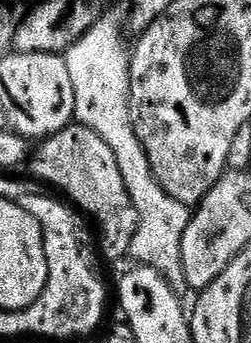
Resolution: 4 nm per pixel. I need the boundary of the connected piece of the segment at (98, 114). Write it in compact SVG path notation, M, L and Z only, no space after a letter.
M104 18L94 24L66 52L65 59L69 66L69 74L73 77L73 90L75 91L75 120L85 125L89 130L101 134L105 142L109 142L109 150L117 158L117 166L121 166L121 178L125 178L125 190L129 190L129 198L139 215L137 234L133 234L131 243L130 259L135 259L140 265L155 268L165 277L176 292L183 294L188 291L187 275L183 273L181 262L181 240L185 238L185 226L189 226L192 209L188 205L177 202L157 182L157 178L151 169L149 158L139 141L139 135L135 132L135 122L131 114L131 58L129 44L123 41L123 32L119 24L110 18Z

